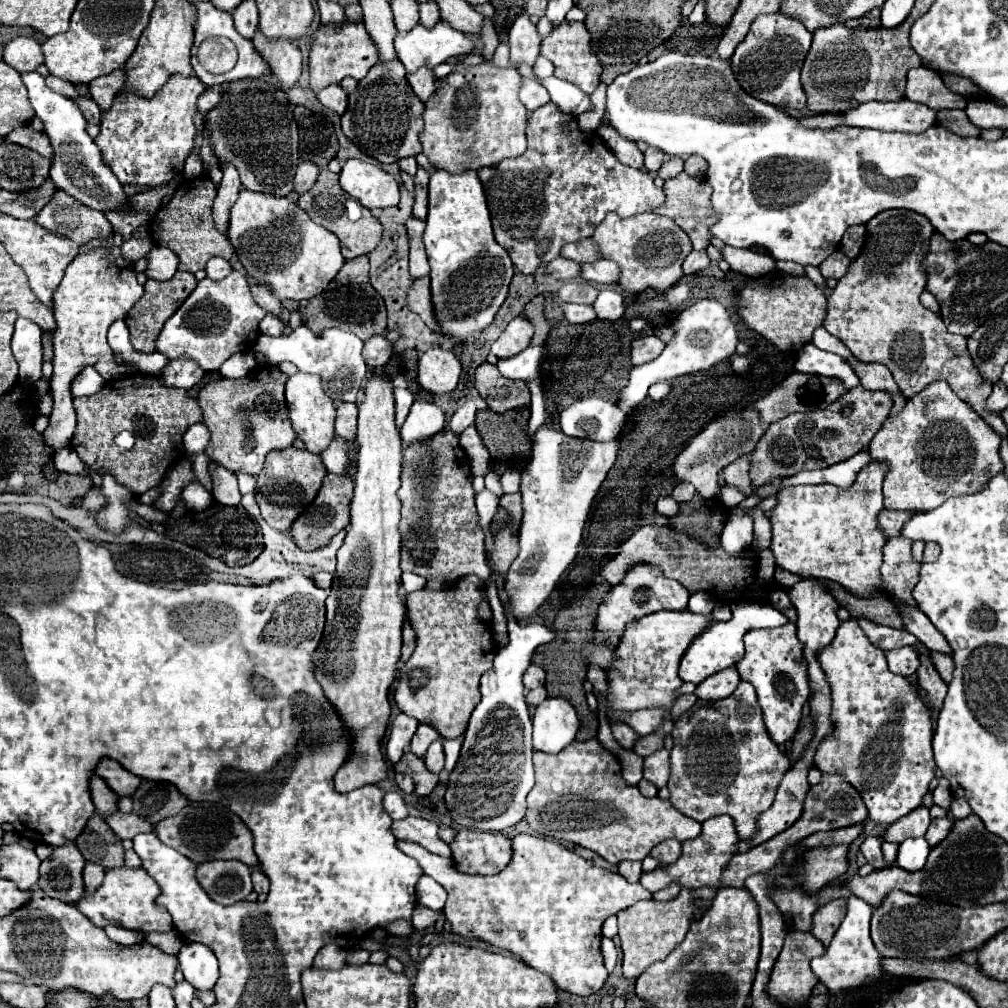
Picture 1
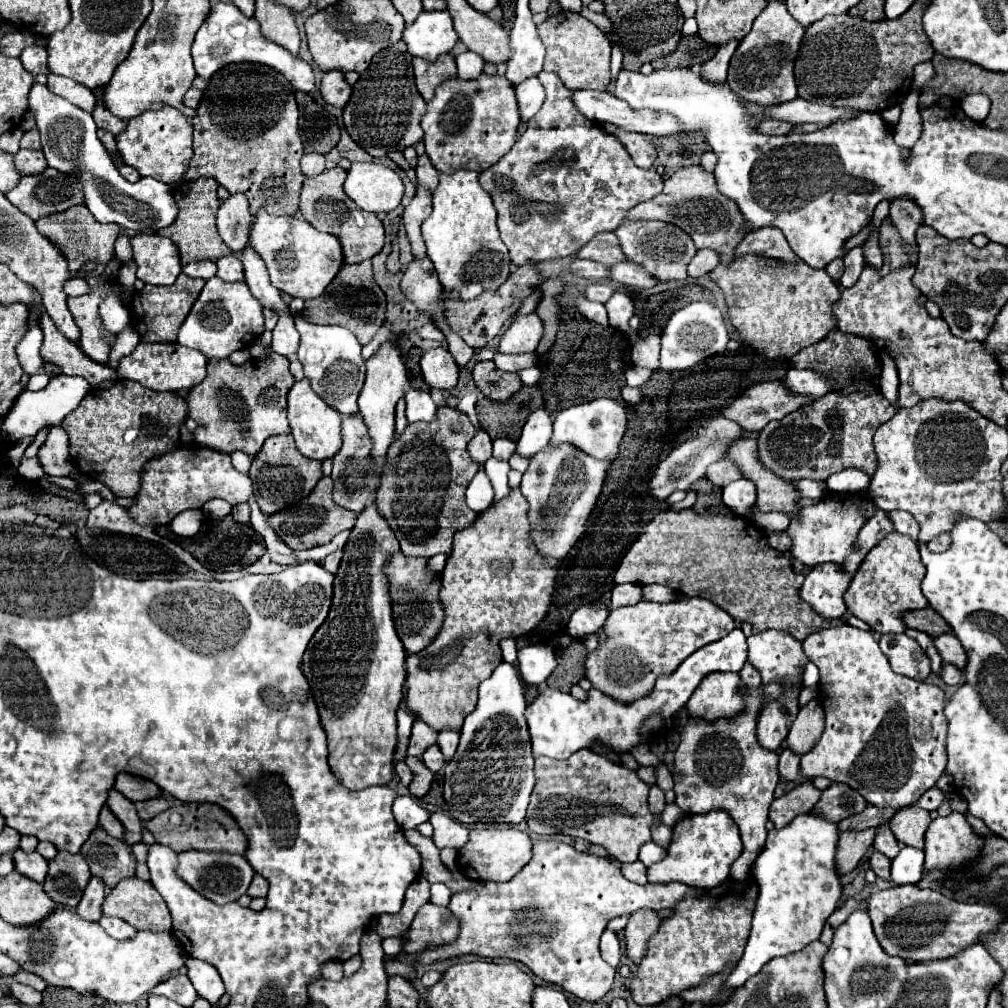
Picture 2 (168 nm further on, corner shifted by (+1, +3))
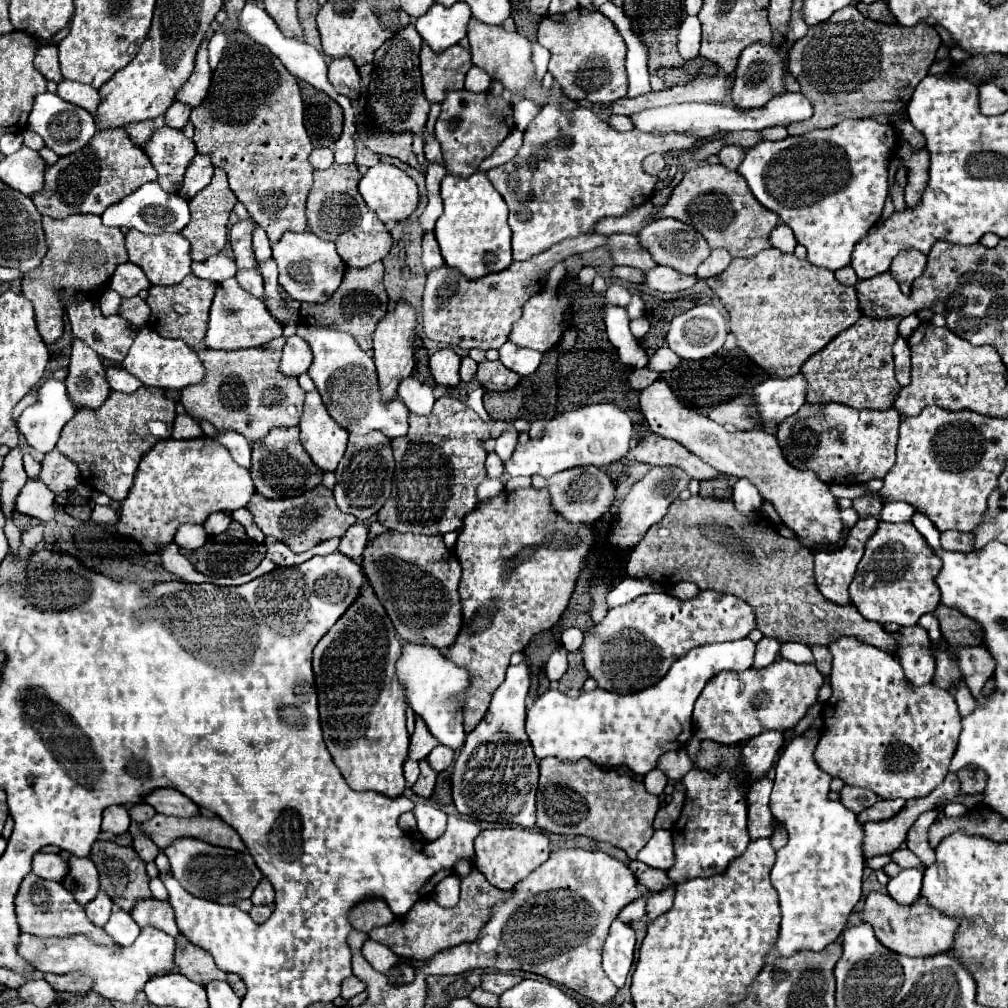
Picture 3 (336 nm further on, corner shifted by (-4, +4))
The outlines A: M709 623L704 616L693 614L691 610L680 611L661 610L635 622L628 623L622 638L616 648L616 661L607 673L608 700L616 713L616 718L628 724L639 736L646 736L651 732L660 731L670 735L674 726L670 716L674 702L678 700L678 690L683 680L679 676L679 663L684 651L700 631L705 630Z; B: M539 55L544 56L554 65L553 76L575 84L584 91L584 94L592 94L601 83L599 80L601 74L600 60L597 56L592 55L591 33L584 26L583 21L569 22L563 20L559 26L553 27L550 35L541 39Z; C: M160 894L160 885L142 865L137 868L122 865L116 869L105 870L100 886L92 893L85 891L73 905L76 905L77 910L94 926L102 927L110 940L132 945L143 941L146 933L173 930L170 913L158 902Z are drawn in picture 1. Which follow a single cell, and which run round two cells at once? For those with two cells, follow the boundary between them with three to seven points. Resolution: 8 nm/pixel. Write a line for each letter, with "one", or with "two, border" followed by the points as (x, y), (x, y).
A: two, border (616, 714), (619, 711), (631, 713), (644, 708), (658, 708), (662, 714), (657, 730)
B: one
C: two, border (103, 928), (110, 924), (119, 925), (127, 929), (140, 931), (144, 935)

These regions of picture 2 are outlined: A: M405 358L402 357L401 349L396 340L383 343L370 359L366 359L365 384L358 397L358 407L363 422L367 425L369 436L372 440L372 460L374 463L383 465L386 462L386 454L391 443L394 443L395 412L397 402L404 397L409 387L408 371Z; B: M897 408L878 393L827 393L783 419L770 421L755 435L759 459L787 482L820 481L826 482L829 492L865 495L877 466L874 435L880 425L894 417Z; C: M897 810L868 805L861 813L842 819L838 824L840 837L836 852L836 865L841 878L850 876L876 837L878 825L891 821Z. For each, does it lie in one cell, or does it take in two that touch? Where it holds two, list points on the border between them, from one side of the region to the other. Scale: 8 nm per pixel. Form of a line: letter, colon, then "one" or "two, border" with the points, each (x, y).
A: one
B: two, border (869, 476), (858, 467), (848, 467), (834, 472), (826, 481)
C: two, border (877, 828), (870, 826), (862, 830), (843, 830), (840, 832)

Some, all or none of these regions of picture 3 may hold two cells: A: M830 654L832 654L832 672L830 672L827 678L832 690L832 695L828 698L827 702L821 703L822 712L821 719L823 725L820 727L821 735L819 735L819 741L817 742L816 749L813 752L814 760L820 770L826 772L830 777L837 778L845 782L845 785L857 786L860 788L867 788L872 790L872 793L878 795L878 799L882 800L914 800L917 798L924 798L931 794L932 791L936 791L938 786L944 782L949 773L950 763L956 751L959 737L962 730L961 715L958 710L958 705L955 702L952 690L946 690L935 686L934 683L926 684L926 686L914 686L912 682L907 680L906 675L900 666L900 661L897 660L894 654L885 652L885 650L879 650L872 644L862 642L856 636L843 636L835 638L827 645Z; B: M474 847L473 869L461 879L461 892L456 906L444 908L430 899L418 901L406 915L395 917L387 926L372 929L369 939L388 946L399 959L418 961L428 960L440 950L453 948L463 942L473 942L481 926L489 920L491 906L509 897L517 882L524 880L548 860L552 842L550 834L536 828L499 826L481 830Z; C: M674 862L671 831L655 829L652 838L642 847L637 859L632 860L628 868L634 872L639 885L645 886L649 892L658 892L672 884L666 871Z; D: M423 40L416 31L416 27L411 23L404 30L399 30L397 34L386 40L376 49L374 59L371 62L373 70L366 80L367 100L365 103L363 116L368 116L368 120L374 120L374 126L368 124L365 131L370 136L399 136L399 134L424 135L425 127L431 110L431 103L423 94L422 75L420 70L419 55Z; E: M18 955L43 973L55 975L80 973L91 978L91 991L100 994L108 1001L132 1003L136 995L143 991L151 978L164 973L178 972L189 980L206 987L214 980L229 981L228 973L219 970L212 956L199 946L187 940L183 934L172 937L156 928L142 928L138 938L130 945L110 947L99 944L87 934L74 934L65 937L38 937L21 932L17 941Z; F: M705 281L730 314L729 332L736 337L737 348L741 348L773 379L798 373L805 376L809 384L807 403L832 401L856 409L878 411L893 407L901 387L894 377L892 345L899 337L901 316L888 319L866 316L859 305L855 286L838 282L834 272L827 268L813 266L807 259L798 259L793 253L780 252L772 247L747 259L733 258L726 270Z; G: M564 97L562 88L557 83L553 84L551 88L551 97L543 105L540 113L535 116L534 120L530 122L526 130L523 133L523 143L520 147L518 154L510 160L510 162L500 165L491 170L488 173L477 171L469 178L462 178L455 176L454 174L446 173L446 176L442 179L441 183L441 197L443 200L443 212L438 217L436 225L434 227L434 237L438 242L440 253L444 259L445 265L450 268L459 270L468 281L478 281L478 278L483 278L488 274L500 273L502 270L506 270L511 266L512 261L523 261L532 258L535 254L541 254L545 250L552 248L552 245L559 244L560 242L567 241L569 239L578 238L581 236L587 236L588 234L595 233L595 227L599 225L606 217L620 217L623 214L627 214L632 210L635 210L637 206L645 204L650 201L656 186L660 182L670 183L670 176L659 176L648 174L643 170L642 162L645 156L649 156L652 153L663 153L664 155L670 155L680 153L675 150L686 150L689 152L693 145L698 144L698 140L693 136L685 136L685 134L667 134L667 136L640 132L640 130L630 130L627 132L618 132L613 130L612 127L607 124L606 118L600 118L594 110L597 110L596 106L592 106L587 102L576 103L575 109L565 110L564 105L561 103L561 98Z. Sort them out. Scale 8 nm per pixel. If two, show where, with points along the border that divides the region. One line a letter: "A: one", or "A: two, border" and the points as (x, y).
A: one
B: two, border (473, 867), (495, 887), (509, 891)
C: two, border (637, 859), (647, 865), (665, 871)
D: one
E: two, border (175, 937), (174, 963), (176, 970)
F: two, border (863, 314), (816, 351), (800, 367), (801, 372)
G: two, border (487, 173), (489, 181), (508, 208), (507, 223), (510, 229), (510, 249), (513, 260)

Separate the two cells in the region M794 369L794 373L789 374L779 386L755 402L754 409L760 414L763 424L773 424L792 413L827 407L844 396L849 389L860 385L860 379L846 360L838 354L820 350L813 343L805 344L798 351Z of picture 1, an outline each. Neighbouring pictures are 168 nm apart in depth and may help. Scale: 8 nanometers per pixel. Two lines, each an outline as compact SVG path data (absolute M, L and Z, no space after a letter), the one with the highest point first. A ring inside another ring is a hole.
M807 343L798 351L795 371L838 378L849 389L860 385L851 365L838 354L820 350L812 343Z
M794 371L779 386L775 386L772 391L768 391L768 394L758 399L754 409L760 414L760 420L763 424L770 425L792 413L808 412L827 407L844 396L848 390L849 388L838 378Z

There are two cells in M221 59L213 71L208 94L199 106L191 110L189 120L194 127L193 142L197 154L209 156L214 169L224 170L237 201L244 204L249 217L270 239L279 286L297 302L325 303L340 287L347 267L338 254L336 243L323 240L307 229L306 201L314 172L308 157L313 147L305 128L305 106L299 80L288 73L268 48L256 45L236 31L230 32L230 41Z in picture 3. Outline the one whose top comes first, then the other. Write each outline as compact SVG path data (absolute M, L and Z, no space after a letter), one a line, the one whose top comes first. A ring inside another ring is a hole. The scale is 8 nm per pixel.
M236 31L230 32L230 41L221 59L217 66L218 68L213 71L208 94L205 95L204 100L202 100L199 106L193 107L193 110L191 110L189 120L194 127L193 142L197 148L197 154L209 156L214 169L220 168L224 170L227 175L230 190L236 195L237 201L244 204L249 217L257 223L257 226L263 228L271 243L278 242L278 239L281 238L281 234L283 234L284 231L307 231L307 217L305 213L306 201L309 196L309 190L313 184L314 172L314 168L310 165L308 157L310 153L312 153L313 147L305 128L305 106L299 89L299 80L288 73L288 69L268 48L262 45L256 45L254 41L249 41L245 35Z
M284 231L278 242L271 243L272 259L277 265L278 283L290 297L300 303L322 304L334 294L347 270L336 243L323 240L307 231Z

